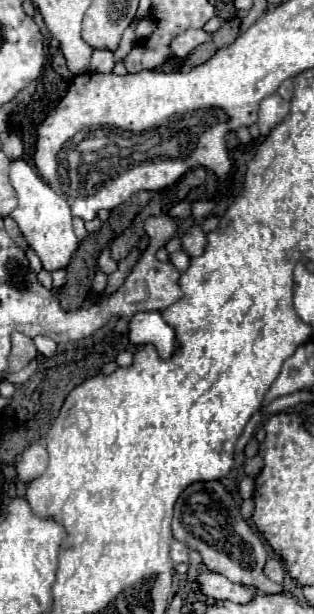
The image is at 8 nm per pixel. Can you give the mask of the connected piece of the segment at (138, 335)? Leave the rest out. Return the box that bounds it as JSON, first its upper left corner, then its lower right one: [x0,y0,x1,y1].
[129,311,175,358]

